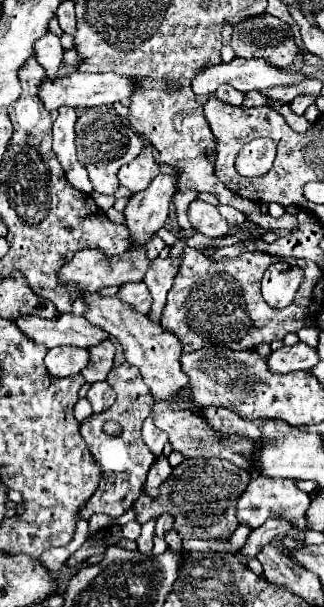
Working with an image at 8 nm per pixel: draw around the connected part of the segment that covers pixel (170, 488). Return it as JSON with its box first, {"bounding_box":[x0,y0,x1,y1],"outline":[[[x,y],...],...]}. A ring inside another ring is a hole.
{"bounding_box":[133,459,251,539],"outline":[[[185,459],[161,485],[159,499],[151,499],[147,493],[141,493],[133,509],[137,511],[139,523],[169,511],[175,517],[175,529],[181,539],[229,539],[239,527],[235,519],[235,505],[237,497],[245,491],[249,477],[251,475],[247,471],[225,459]]]}

